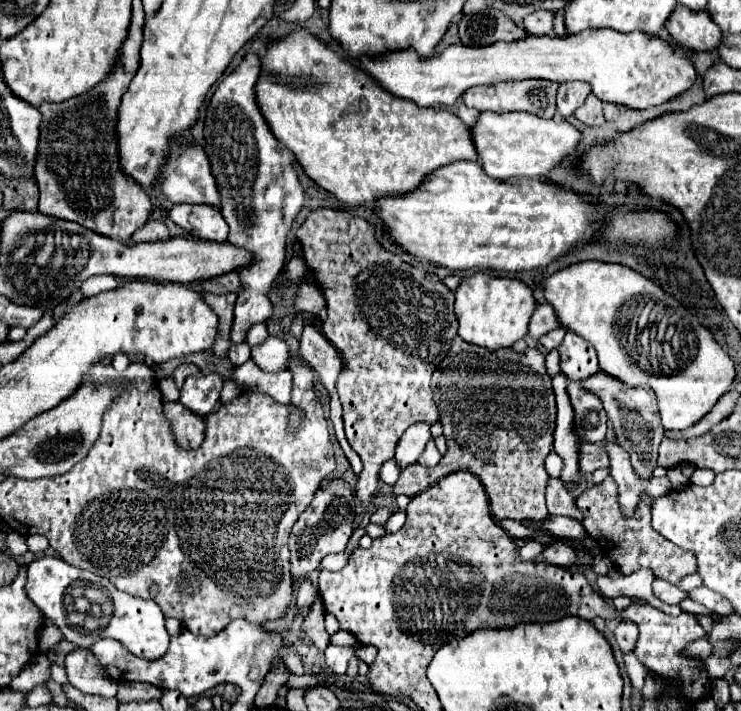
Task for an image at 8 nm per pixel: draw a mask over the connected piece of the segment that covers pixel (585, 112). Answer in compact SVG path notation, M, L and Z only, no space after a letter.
M591 94L591 96L585 100L585 104L583 104L581 108L577 108L575 116L577 116L581 122L589 124L589 126L603 126L603 124L605 124L603 102L601 102L595 94Z

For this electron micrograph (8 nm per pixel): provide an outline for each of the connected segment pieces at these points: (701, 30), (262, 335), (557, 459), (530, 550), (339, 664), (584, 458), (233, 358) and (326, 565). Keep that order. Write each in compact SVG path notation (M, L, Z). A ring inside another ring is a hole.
M677 6L675 14L667 24L667 32L679 44L697 50L697 52L713 52L721 44L723 32L713 22L709 12L691 12L685 6Z
M253 324L251 330L247 330L247 334L245 334L245 342L247 342L251 348L261 346L267 338L269 338L269 330L267 330L265 324Z
M551 450L549 456L547 456L547 460L545 460L545 468L547 468L549 476L561 476L561 470L563 470L563 458L561 458L555 450Z
M531 540L531 542L527 542L525 546L521 546L521 548L517 550L517 556L519 556L521 560L535 560L535 558L543 552L543 548L545 548L543 544Z
M329 644L325 650L325 662L331 668L331 672L345 674L347 662L357 656L359 648L361 648L361 644L355 644L355 646L333 646L333 644Z
M581 444L579 446L579 468L581 472L595 472L597 468L609 466L609 456L601 444Z
M241 342L241 344L237 344L237 346L233 344L233 346L227 350L225 358L227 358L229 364L233 364L233 366L241 366L243 362L249 360L249 346L247 346L245 342Z
M339 552L339 554L331 554L331 556L323 558L321 570L339 570L345 564L347 564L347 556L345 556L345 552Z

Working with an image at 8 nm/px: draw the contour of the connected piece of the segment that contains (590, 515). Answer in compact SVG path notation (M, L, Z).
M607 476L601 484L583 490L577 496L577 506L583 512L583 526L587 534L605 550L605 554L613 560L613 564L623 572L631 574L639 568L651 568L657 578L663 578L675 584L679 578L695 572L695 556L689 550L683 550L663 538L651 526L651 498L639 506L639 514L635 518L623 518L617 506L617 486L611 476Z

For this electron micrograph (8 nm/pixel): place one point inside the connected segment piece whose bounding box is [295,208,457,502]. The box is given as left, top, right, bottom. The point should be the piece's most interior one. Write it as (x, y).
(392, 323)

